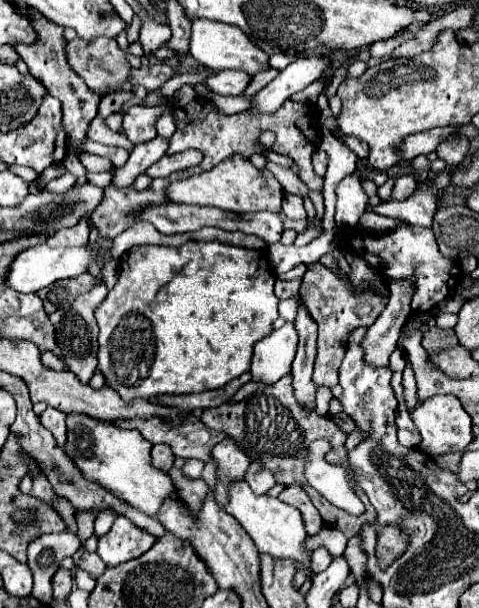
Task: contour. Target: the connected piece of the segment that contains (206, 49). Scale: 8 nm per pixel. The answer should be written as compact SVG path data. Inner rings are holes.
M194 19L192 21L192 35L190 35L190 53L196 61L200 61L204 67L210 69L240 69L246 73L260 73L268 69L268 55L262 49L256 49L240 29L234 25L208 21L208 19Z

